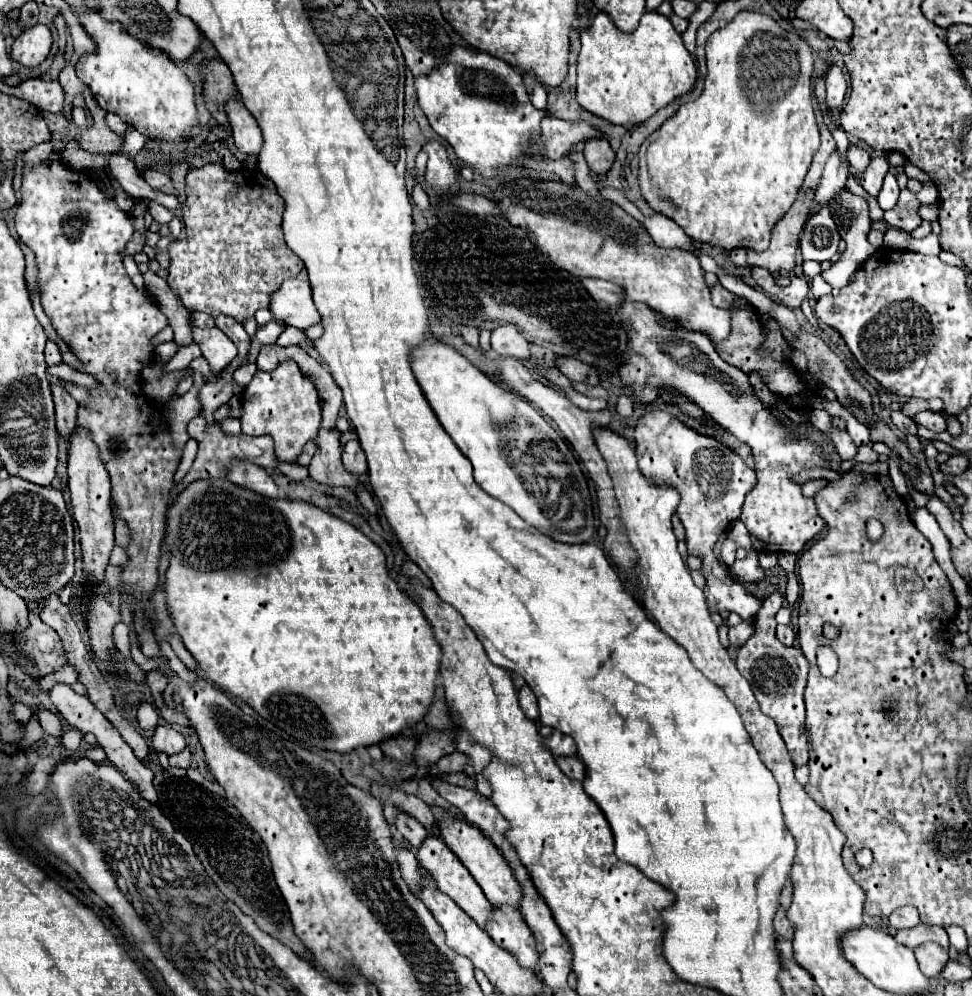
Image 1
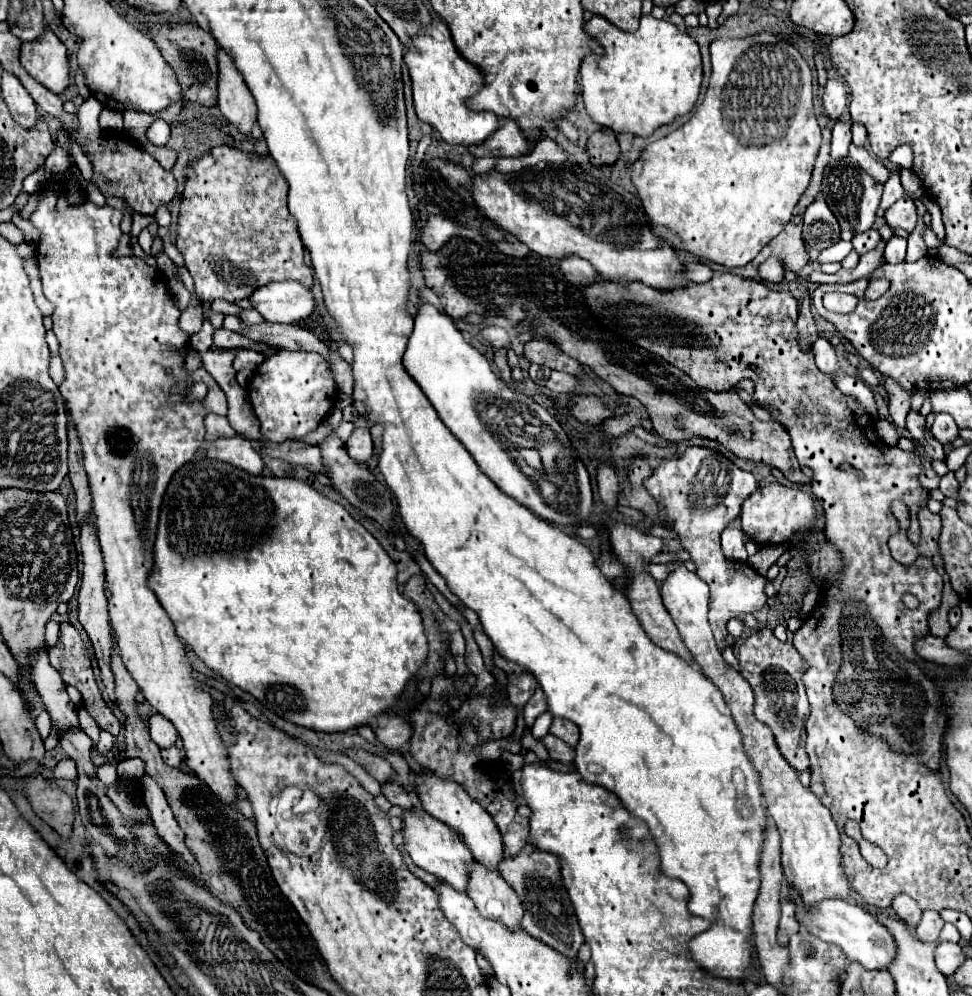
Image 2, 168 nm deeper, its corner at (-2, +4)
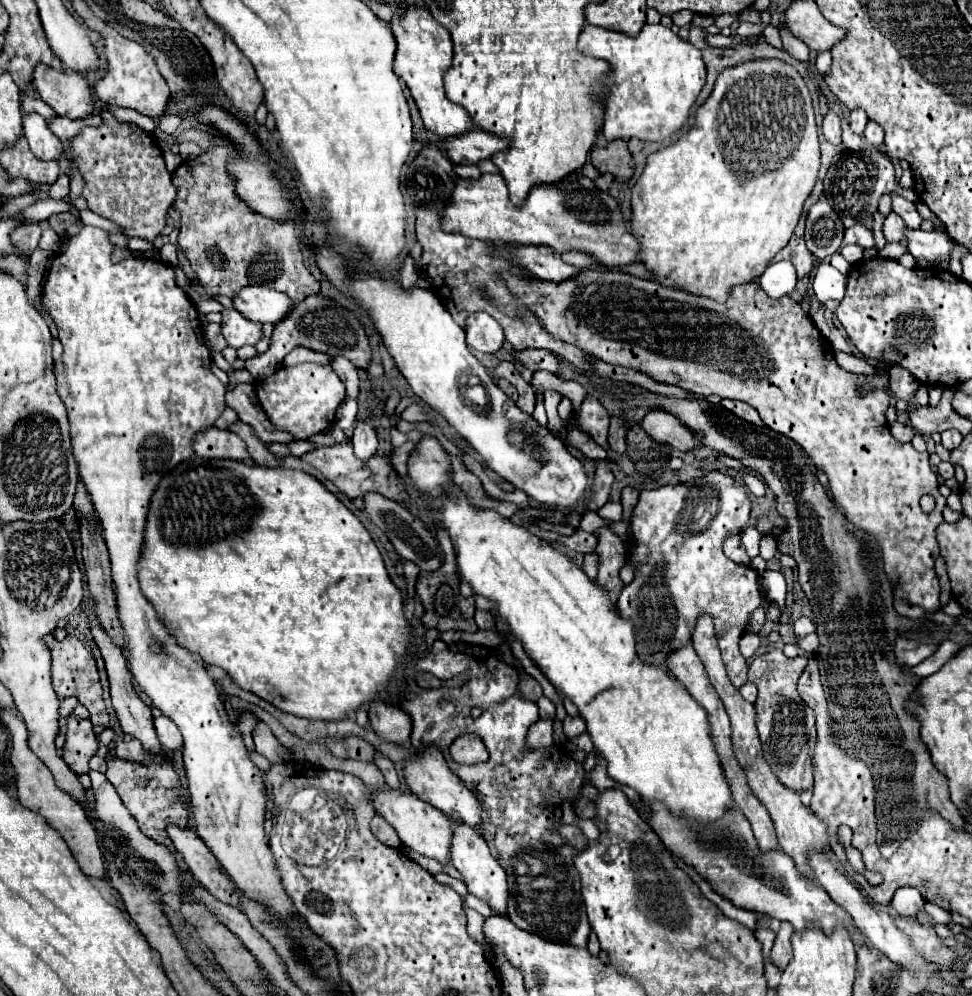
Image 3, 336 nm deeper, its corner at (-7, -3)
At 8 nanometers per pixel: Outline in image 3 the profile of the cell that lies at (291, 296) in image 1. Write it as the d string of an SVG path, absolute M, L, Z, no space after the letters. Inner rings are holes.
M252 286L240 290L234 298L234 306L252 322L278 324L292 312L294 302L284 292L276 292L274 288Z

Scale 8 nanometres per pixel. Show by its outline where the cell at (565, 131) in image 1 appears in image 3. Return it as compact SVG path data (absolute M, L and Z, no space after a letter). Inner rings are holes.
M482 128L470 132L468 136L460 136L460 140L446 140L448 156L456 164L480 164L482 160L490 160L498 152L506 152L510 148L510 140L490 134Z

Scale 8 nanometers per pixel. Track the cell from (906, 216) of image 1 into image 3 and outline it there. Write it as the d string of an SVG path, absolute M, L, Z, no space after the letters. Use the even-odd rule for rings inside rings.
M896 196L892 198L892 210L906 222L906 226L910 230L918 230L920 228L920 222L922 222L922 216L918 214L914 202L902 198L902 196Z

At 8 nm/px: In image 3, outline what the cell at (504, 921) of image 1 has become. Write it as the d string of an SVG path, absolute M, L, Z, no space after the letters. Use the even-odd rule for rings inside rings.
M454 824L454 836L452 836L452 864L462 874L462 880L470 894L484 900L494 914L506 916L508 912L508 882L504 868L496 862L494 856L490 856L486 840L466 824Z

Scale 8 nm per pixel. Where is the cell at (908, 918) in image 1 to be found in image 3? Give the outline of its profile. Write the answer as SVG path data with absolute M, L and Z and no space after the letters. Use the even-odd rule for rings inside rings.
M900 888L892 898L892 908L906 918L916 918L916 914L924 908L924 904L926 902L920 896L920 892L916 892L916 888Z

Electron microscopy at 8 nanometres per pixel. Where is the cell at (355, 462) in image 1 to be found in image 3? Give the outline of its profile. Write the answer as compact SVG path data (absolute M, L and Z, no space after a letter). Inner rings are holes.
M358 422L354 428L354 436L352 436L352 446L354 446L354 454L358 460L368 460L376 454L378 450L378 438L376 438L376 430L370 424Z

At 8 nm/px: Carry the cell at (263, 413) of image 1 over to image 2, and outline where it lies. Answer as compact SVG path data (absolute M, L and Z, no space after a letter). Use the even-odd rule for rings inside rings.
M281 351L265 359L249 383L249 399L261 423L261 433L273 443L301 439L327 417L337 395L331 367L317 353Z

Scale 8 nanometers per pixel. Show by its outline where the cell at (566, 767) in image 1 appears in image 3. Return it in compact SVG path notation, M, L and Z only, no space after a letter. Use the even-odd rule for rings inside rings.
M538 720L526 736L526 748L540 750L540 748L552 748L554 746L554 734L552 734L552 720Z

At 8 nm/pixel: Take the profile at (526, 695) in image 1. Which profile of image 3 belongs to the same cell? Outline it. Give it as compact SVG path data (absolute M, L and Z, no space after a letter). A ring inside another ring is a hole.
M540 698L538 702L538 708L540 708L540 718L542 720L554 720L554 704L548 700L548 698Z

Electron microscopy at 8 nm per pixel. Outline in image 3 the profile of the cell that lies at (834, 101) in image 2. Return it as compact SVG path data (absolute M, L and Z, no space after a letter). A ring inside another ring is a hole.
M834 110L826 112L822 132L824 132L828 142L832 142L832 144L840 144L842 142L842 124L840 124L840 116Z

